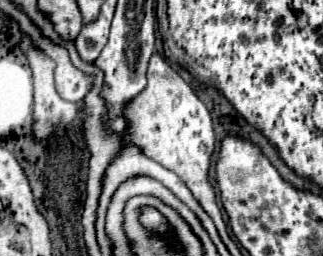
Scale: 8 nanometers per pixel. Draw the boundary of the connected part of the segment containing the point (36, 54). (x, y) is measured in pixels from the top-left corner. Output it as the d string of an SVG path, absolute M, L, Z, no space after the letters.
M22 36L20 38L20 50L22 54L26 56L30 68L32 68L32 74L34 74L34 138L36 140L42 140L46 136L50 136L50 132L54 132L52 128L60 128L62 124L68 124L70 120L74 120L76 116L76 104L70 104L66 100L62 100L54 88L54 60L48 58L40 48L36 48L32 44L32 38L30 36Z

